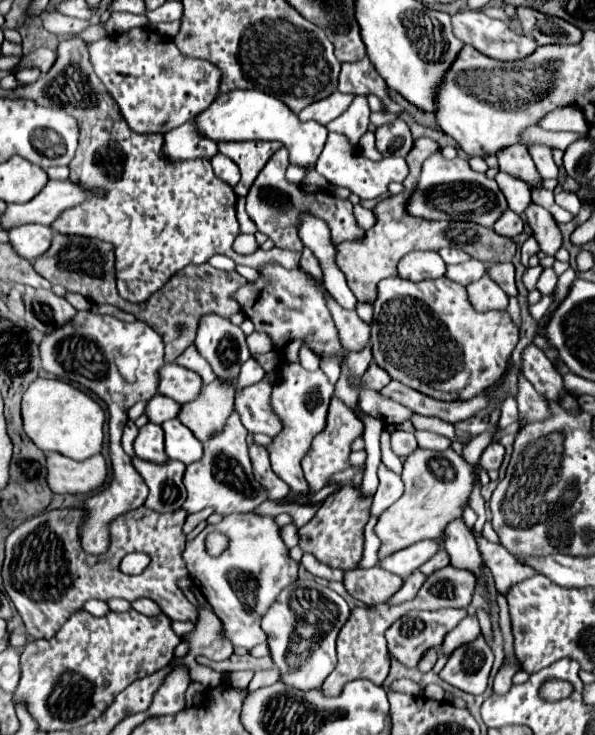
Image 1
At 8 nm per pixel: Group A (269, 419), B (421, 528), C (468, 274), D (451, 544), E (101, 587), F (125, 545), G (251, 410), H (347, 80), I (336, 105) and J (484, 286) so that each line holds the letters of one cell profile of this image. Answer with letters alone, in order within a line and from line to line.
A G
B
C
D
E F
H
I
J

